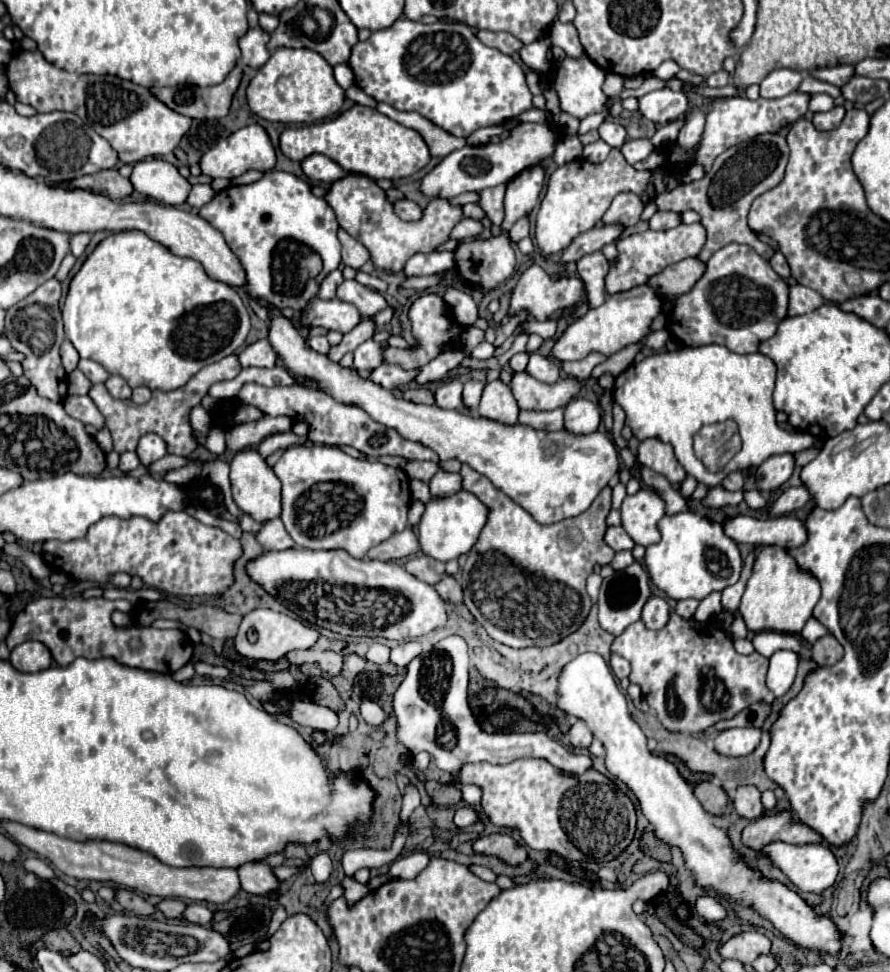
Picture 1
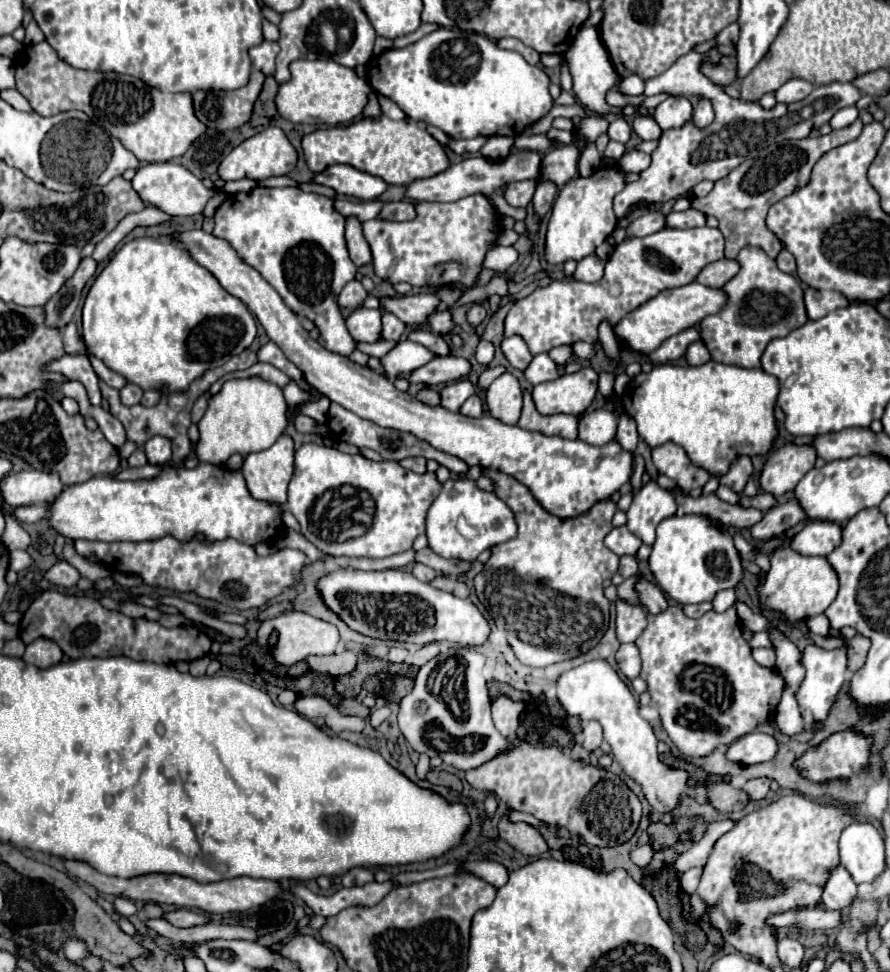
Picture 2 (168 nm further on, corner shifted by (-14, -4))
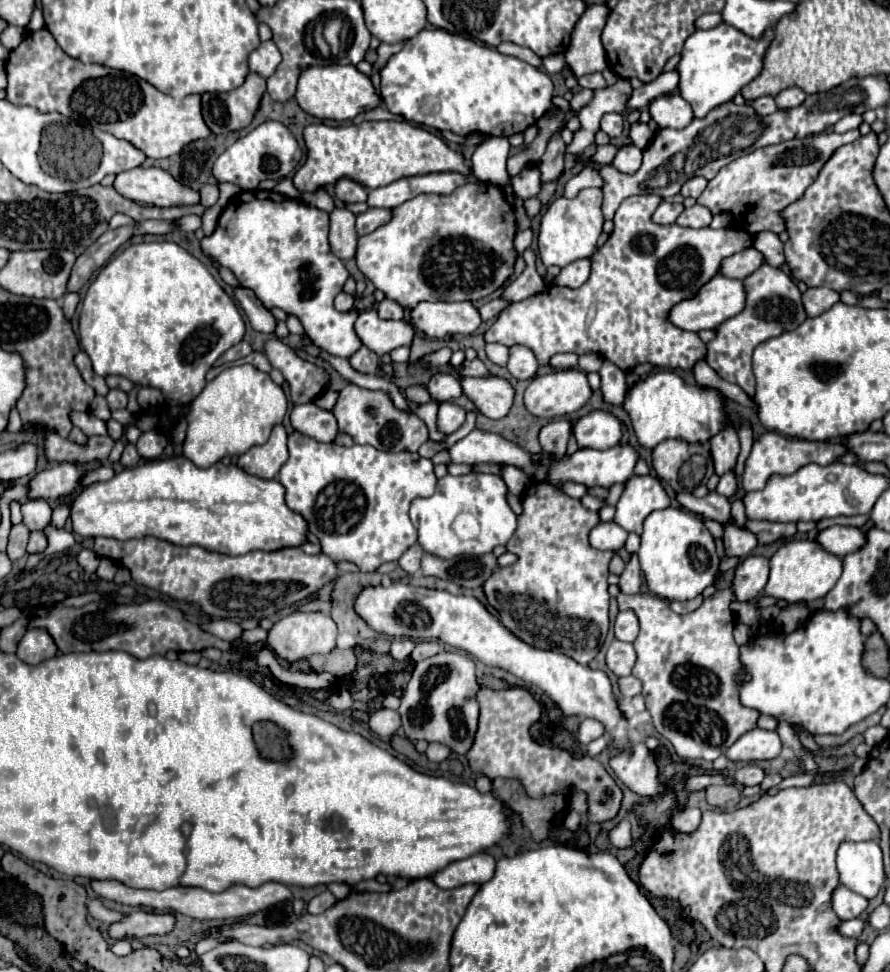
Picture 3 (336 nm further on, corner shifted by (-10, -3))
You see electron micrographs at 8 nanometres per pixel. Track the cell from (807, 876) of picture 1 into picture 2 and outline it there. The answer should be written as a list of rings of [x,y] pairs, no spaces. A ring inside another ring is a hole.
[[[840,865],[830,873],[830,879],[822,895],[822,905],[826,909],[844,909],[850,907],[854,899],[856,899],[856,883],[852,881],[850,873]]]

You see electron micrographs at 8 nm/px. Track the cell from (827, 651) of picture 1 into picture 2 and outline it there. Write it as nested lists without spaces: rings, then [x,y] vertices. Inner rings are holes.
[[[856,635],[854,639],[848,641],[848,669],[852,673],[856,673],[864,665],[868,649],[870,649],[870,639],[868,637]]]

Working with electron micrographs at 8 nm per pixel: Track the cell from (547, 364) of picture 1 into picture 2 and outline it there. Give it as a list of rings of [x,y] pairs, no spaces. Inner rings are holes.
[[[546,353],[534,355],[534,359],[530,361],[530,365],[524,369],[524,377],[526,377],[532,385],[558,379],[558,365],[556,365]]]

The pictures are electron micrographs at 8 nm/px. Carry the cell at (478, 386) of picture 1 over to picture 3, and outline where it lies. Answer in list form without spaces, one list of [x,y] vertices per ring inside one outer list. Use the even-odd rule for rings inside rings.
[[[444,402],[440,404],[440,410],[438,410],[438,428],[444,434],[452,434],[464,424],[464,418],[466,418],[466,410],[462,406],[454,402]]]

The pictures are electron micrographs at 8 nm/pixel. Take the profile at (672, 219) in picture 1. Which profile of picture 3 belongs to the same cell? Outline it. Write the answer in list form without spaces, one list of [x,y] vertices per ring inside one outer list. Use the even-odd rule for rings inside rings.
[[[696,204],[696,206],[692,206],[692,208],[686,208],[686,210],[678,216],[676,224],[678,224],[678,226],[690,226],[690,228],[704,228],[704,226],[710,224],[710,220],[712,220],[712,214],[708,212],[708,208]]]

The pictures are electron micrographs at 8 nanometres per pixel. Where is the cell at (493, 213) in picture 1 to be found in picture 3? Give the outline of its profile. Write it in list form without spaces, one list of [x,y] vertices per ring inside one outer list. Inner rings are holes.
[[[528,166],[524,168],[517,176],[513,177],[510,182],[514,188],[514,196],[516,198],[532,198],[538,194],[542,182],[540,182],[540,172],[536,166]]]

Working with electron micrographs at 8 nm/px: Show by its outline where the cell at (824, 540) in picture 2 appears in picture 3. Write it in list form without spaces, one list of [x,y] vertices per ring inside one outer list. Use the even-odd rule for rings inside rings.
[[[832,526],[820,530],[816,534],[816,542],[830,554],[846,556],[848,552],[856,552],[864,546],[864,532],[848,526]]]

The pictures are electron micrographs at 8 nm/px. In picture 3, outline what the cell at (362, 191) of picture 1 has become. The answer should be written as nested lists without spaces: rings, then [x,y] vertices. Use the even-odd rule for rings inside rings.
[[[480,182],[466,184],[448,196],[416,196],[394,208],[394,216],[388,224],[376,228],[372,234],[358,240],[356,262],[360,272],[372,280],[372,284],[386,294],[386,298],[396,300],[406,310],[414,308],[422,300],[478,300],[494,290],[498,290],[506,278],[512,274],[516,252],[512,246],[516,234],[514,210],[506,202],[504,192],[496,184]]]

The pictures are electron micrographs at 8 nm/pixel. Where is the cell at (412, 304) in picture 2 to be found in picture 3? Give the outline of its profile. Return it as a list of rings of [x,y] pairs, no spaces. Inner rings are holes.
[[[420,302],[410,310],[410,326],[428,338],[472,334],[482,324],[472,302]]]

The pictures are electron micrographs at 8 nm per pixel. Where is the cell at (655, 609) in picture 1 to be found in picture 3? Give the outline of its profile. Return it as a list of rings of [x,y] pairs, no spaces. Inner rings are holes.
[[[632,556],[632,560],[626,564],[624,574],[620,574],[620,592],[624,594],[640,594],[642,592],[642,570],[638,564],[638,558]]]

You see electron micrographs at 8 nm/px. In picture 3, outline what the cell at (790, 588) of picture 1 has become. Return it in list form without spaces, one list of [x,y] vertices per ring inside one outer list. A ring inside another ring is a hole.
[[[790,540],[782,544],[770,558],[770,578],[766,582],[764,594],[782,598],[790,604],[814,602],[824,598],[842,574],[842,558],[826,552],[820,544],[812,540]]]

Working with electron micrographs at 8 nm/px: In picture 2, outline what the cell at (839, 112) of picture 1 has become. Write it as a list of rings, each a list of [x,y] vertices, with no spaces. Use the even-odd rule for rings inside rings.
[[[856,119],[852,125],[832,131],[820,137],[806,137],[800,141],[784,141],[780,145],[772,145],[758,153],[758,159],[744,159],[728,177],[714,183],[714,189],[700,199],[692,199],[692,207],[714,215],[720,221],[720,231],[726,239],[726,257],[734,259],[738,251],[746,245],[762,247],[770,257],[776,257],[782,249],[778,237],[766,225],[768,209],[780,199],[792,195],[796,189],[804,187],[810,181],[810,171],[816,161],[834,147],[840,147],[848,141],[854,141],[862,133],[862,121]]]

